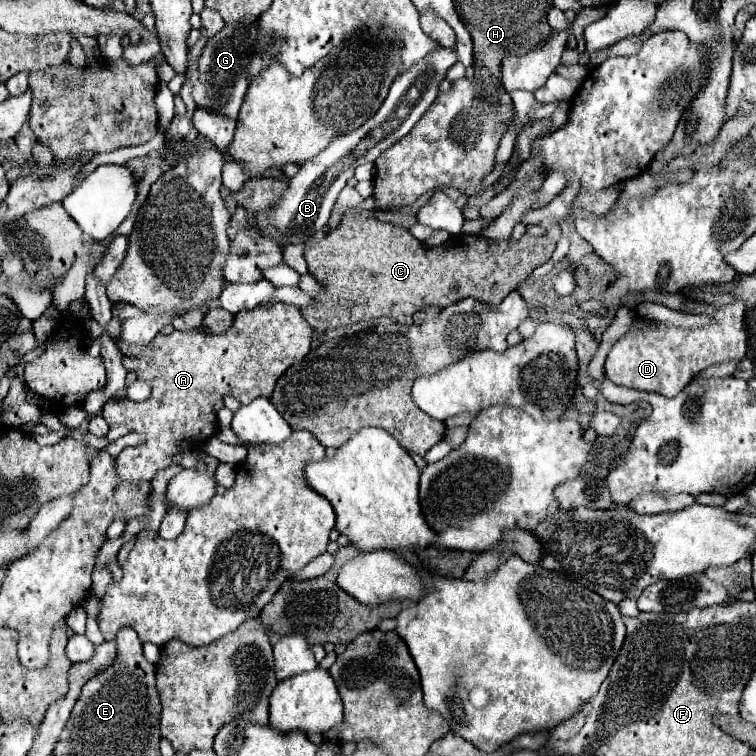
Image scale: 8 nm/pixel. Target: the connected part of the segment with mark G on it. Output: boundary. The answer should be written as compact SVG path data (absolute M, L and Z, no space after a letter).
M258 21L252 23L230 23L224 25L222 31L208 39L198 59L198 79L192 87L192 99L196 107L208 109L212 113L226 115L230 119L238 117L244 95L248 91L248 75L250 61L254 55L254 45L258 39Z

